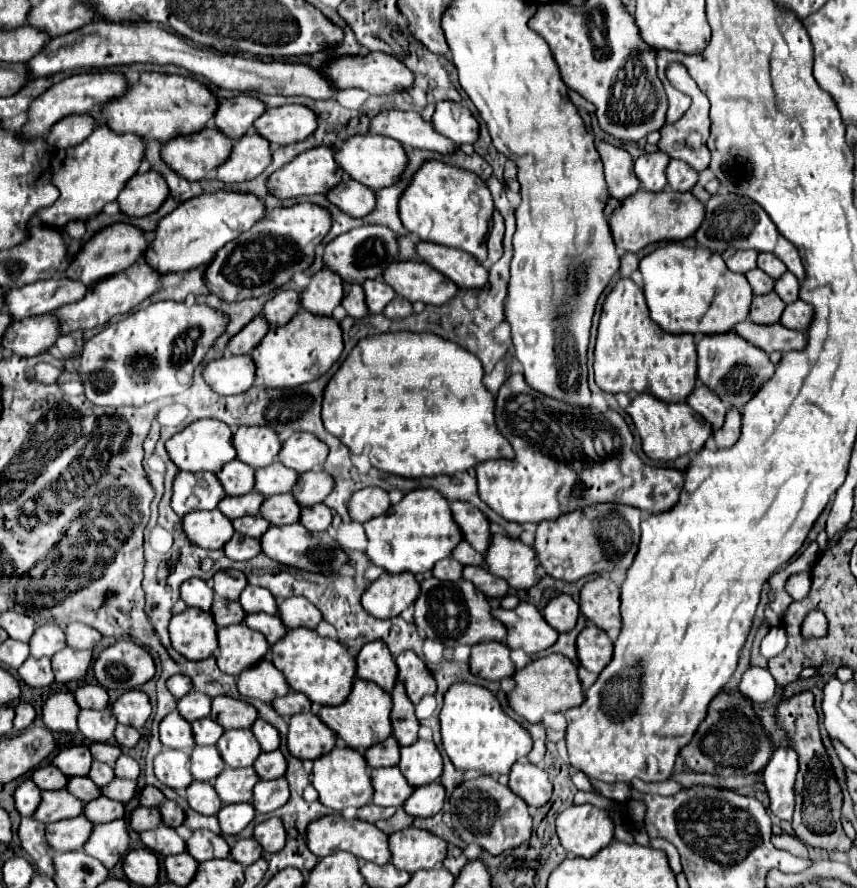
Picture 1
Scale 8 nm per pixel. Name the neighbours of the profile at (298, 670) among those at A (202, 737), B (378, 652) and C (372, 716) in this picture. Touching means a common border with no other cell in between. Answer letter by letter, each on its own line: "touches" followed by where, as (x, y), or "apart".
A: apart
B: touches (355, 665)
C: touches (346, 696)

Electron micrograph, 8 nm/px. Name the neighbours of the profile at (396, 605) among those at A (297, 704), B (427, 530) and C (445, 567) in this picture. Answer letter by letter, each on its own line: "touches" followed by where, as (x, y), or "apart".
A: apart
B: touches (402, 572)
C: apart

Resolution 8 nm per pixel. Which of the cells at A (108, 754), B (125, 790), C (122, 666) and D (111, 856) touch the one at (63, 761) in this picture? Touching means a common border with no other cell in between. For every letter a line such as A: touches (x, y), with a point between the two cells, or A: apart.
A: touches (90, 751)
B: apart
C: apart
D: apart

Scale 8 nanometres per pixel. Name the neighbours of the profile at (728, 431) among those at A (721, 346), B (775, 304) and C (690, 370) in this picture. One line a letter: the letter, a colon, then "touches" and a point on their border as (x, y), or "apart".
A: touches (735, 408)
B: apart
C: apart

